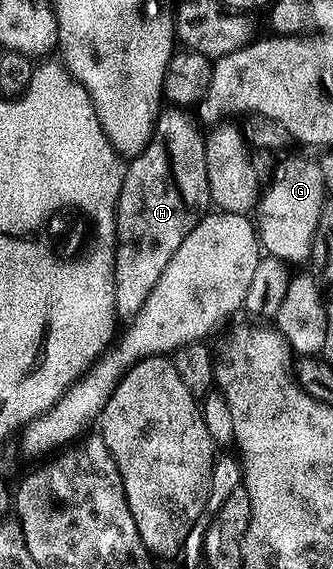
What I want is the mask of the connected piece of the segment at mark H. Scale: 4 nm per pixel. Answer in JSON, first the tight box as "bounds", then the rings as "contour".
{"bounds":[115,109,211,321],"contour":[[[165,109],[158,114],[149,143],[139,155],[128,160],[123,177],[123,189],[117,202],[117,252],[115,253],[115,309],[118,320],[132,321],[143,309],[143,301],[155,289],[155,281],[167,269],[167,261],[175,249],[183,245],[183,237],[199,225],[199,221],[211,207],[207,161],[205,160],[205,135],[189,119],[184,110]]]}

